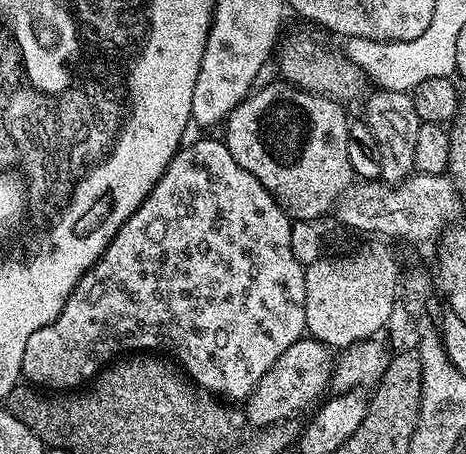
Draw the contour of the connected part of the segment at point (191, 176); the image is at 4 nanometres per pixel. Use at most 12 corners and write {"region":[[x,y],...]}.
{"region":[[184,144],[25,343],[82,386],[162,351],[246,402],[304,336],[292,218]]}

